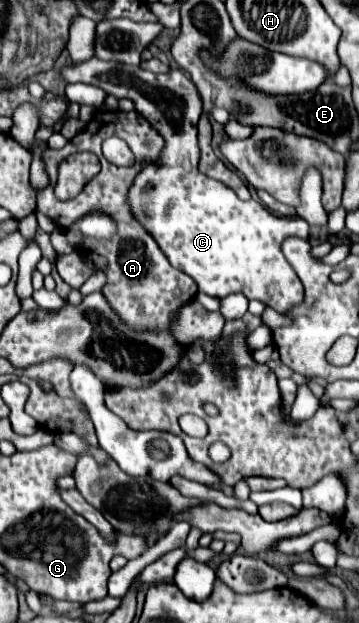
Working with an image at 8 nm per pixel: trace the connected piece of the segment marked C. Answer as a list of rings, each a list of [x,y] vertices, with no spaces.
[[[90,57],[88,61],[82,63],[62,65],[60,75],[66,83],[90,83],[118,99],[130,97],[136,105],[136,111],[142,117],[146,117],[166,139],[166,149],[162,157],[156,163],[146,165],[138,173],[130,189],[132,213],[158,241],[168,261],[198,283],[200,293],[218,299],[230,293],[244,293],[248,299],[258,299],[264,305],[276,309],[278,313],[286,313],[292,305],[302,301],[304,297],[302,283],[296,277],[292,265],[286,261],[282,253],[282,243],[288,237],[300,237],[308,241],[310,225],[300,217],[278,217],[254,199],[240,201],[240,197],[236,197],[236,193],[232,193],[232,189],[228,189],[224,183],[208,179],[198,171],[200,149],[196,141],[196,125],[202,113],[202,97],[192,79],[182,69],[170,69],[168,73],[154,75],[150,71],[144,71],[140,65],[120,65],[116,61],[100,61],[98,57]]]

